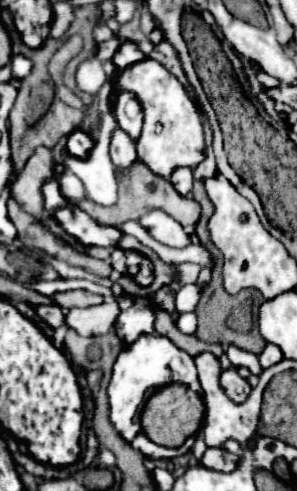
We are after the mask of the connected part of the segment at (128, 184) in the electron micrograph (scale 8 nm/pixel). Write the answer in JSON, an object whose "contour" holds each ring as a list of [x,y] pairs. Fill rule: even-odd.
{"contour":[[[136,160],[134,166],[130,166],[130,170],[126,174],[116,170],[116,176],[118,176],[118,202],[114,206],[98,206],[98,204],[90,202],[88,198],[84,198],[80,202],[74,202],[74,200],[70,200],[70,202],[76,204],[78,208],[82,208],[94,222],[98,222],[102,226],[118,226],[126,220],[138,220],[142,214],[156,210],[156,208],[170,214],[182,226],[194,226],[198,222],[200,204],[192,198],[182,198],[182,194],[178,194],[166,178],[158,178],[148,166],[142,166],[142,162]]]}

